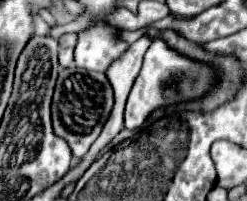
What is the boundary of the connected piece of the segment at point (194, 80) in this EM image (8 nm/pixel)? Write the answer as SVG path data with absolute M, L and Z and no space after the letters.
M154 39L152 45L148 47L146 55L144 55L142 71L136 77L134 87L130 91L130 97L128 97L128 103L126 103L126 113L124 113L124 127L126 129L140 129L144 125L144 121L148 119L148 115L156 107L174 103L178 99L182 99L182 101L198 99L206 91L210 91L214 83L216 83L216 77L214 77L214 71L208 65L196 63L196 61L176 53L162 39Z

